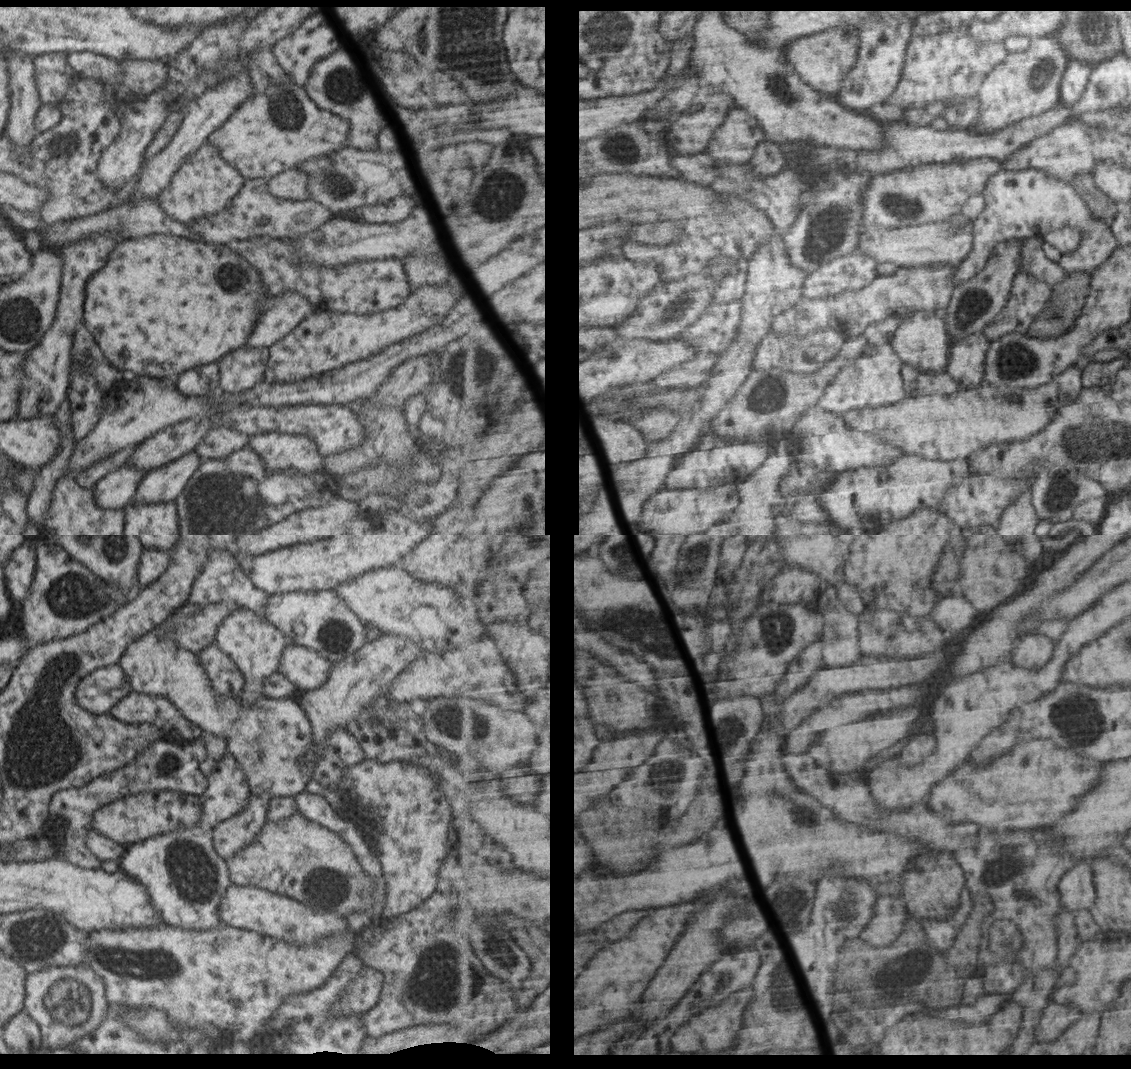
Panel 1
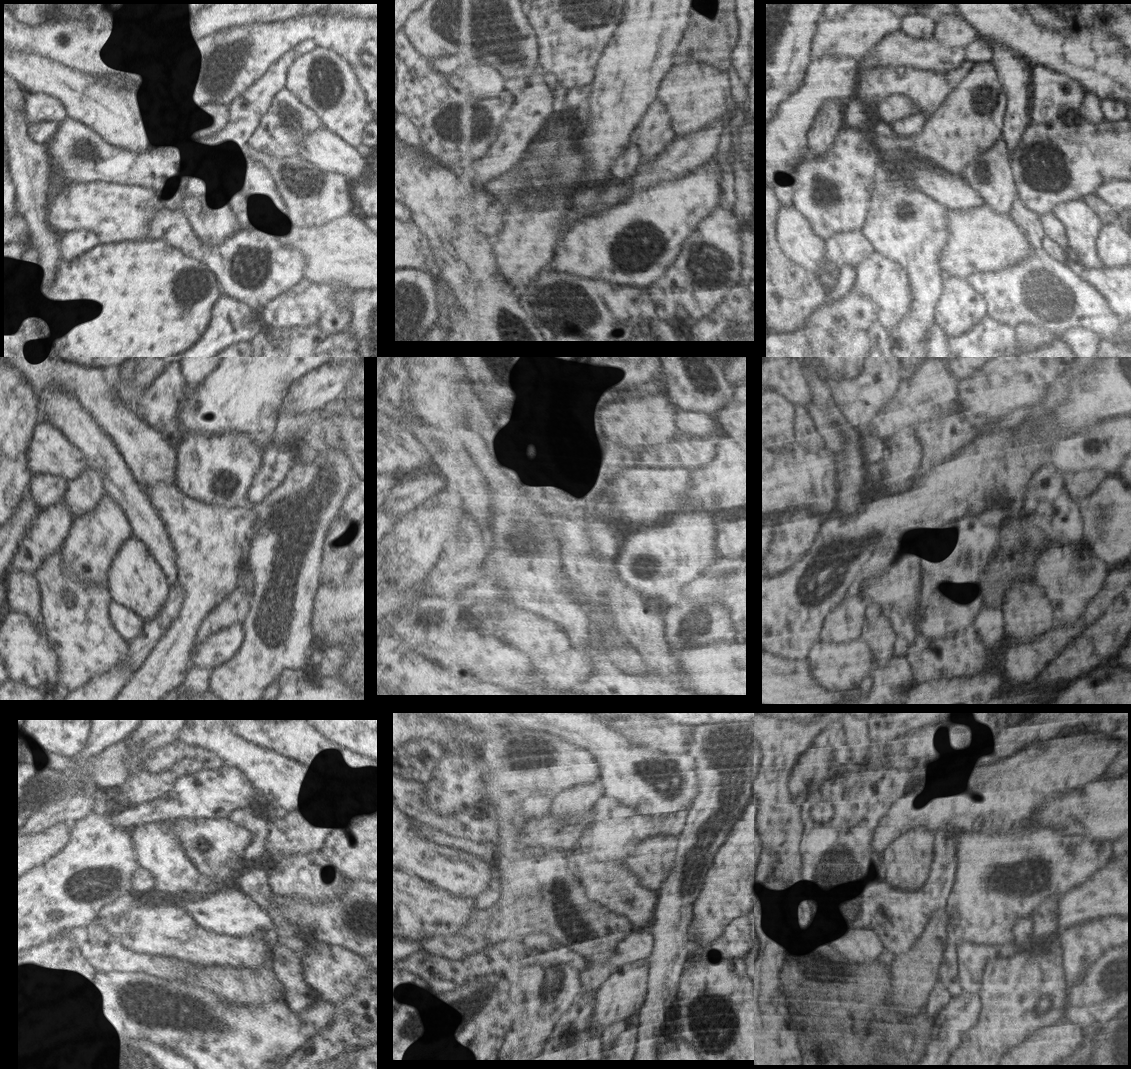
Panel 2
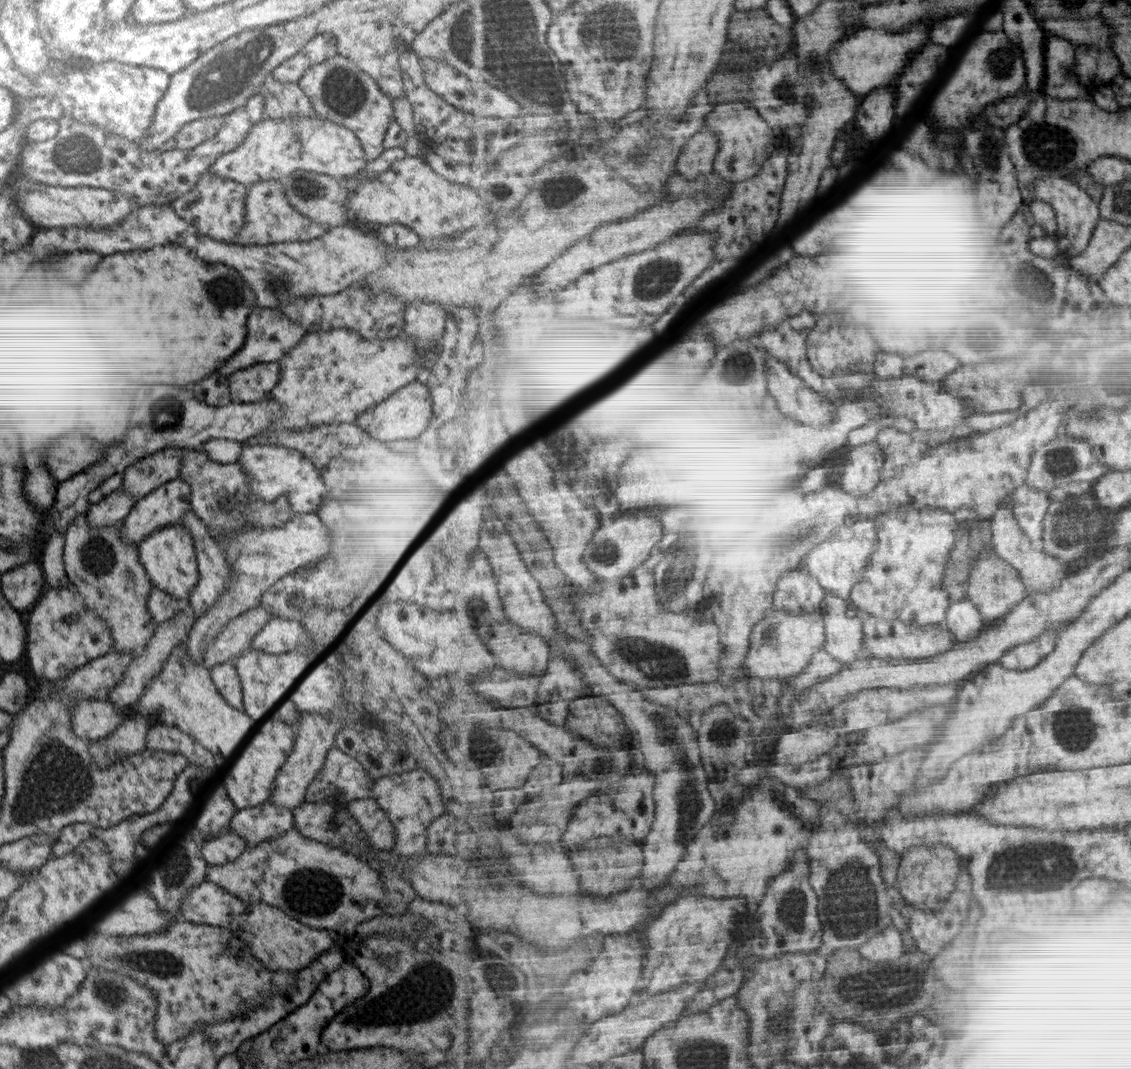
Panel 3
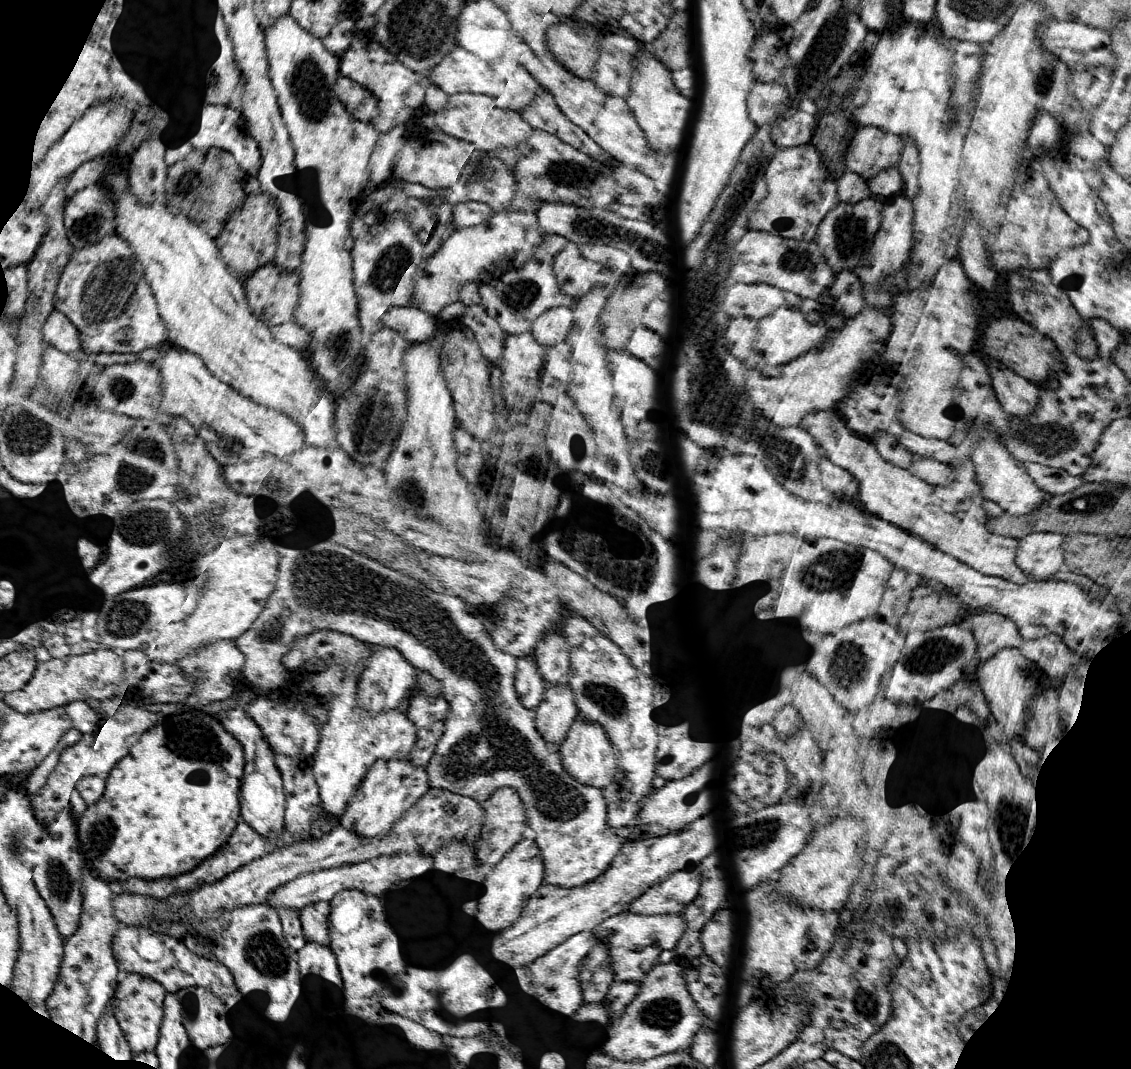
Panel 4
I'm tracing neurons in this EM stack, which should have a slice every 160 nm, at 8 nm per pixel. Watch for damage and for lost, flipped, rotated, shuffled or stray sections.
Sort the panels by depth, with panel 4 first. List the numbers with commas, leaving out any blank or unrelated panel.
4, 2, 3, 1

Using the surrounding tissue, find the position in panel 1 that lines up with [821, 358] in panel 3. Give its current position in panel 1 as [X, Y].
[840, 385]

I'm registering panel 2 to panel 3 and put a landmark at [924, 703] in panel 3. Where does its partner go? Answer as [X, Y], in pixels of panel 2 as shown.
[930, 718]

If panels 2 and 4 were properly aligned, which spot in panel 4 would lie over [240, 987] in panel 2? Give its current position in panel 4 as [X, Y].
[790, 1063]

